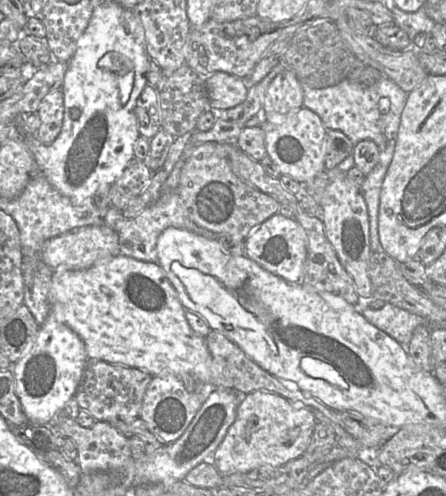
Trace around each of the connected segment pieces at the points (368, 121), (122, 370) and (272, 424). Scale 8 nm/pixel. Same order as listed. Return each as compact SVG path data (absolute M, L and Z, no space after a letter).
M384 76L372 85L364 85L349 79L327 88L313 88L302 83L303 107L315 112L326 129L343 132L354 144L362 140L372 140L379 148L379 160L374 169L365 176L360 192L367 205L369 215L369 236L371 250L383 251L379 241L378 215L380 192L383 180L393 159L401 115L406 104L405 92L391 79Z
M88 359L74 398L79 408L86 410L96 421L111 424L132 422L139 417L144 393L151 379L152 375L137 368Z
M265 391L240 396L236 418L212 458L221 475L248 472L265 465L282 466L305 453L317 423L309 409Z

